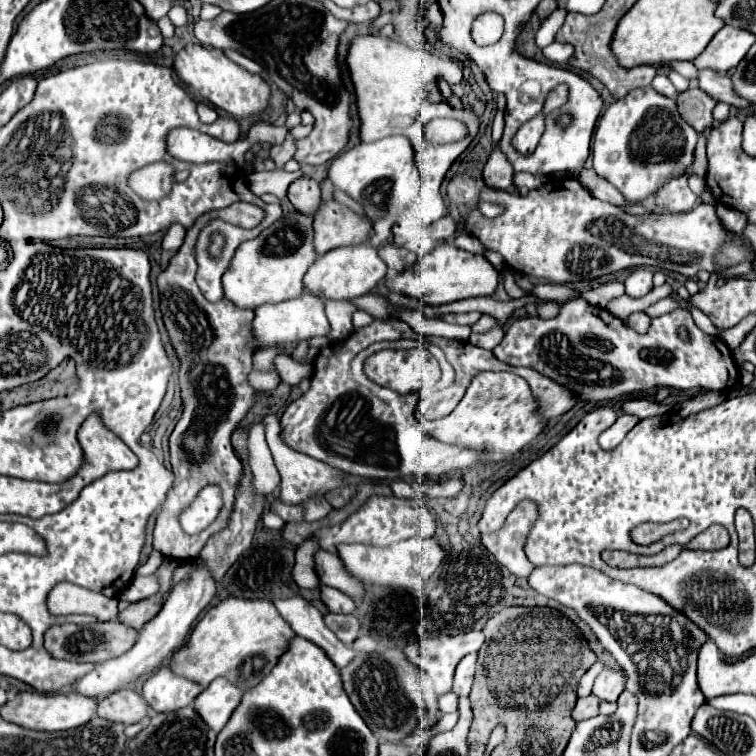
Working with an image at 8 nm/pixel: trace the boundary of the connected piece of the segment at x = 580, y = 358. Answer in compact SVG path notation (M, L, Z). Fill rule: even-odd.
M583 299L565 303L559 309L559 315L551 319L515 319L493 353L503 363L531 367L561 385L567 385L581 401L605 401L661 385L673 389L697 387L705 391L725 391L733 387L739 377L729 347L721 339L703 333L693 323L689 311L677 309L669 315L661 315L651 321L645 335L639 335L607 309L591 307ZM681 327L689 333L687 341L679 337Z

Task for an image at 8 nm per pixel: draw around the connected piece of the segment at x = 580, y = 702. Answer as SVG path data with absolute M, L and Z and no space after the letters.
M593 695L577 699L577 705L575 705L573 715L571 715L577 723L585 721L589 717L595 717L595 715L599 715L599 699L595 699Z

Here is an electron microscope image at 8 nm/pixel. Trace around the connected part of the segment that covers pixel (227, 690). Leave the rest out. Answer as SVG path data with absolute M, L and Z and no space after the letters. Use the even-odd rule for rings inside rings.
M215 679L207 689L203 689L195 701L193 707L199 711L199 717L207 723L207 727L215 729L217 733L227 725L229 715L239 705L245 691L237 689L225 679Z

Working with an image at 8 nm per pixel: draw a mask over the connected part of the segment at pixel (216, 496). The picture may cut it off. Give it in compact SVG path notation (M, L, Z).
M215 485L203 487L199 497L195 497L195 501L181 511L179 515L179 523L183 527L183 531L189 535L203 531L219 513L221 509L221 491Z

